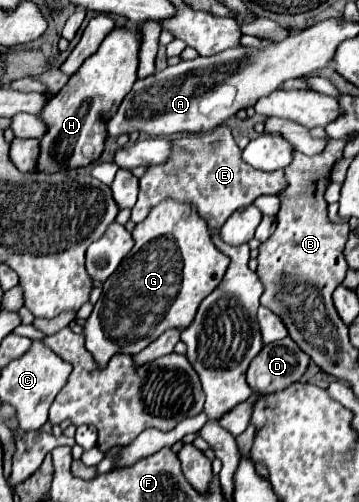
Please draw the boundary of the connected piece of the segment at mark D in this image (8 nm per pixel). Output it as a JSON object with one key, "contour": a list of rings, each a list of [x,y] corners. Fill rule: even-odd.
{"contour":[[[285,337],[263,345],[247,369],[247,381],[255,393],[271,393],[299,381],[307,365],[309,355],[291,337]]]}

